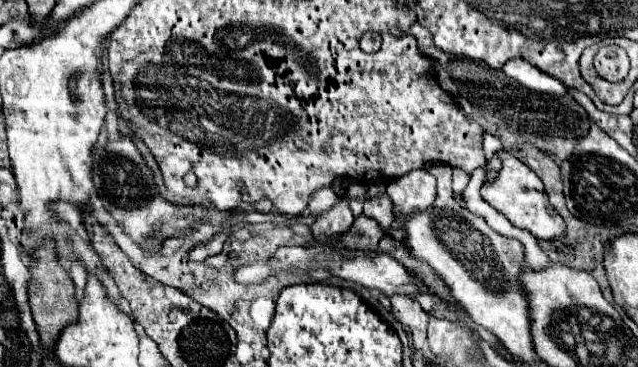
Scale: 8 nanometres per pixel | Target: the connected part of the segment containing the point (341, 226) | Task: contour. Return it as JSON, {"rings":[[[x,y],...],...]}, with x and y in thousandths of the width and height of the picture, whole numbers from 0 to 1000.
{"rings":[[[531,531],[528,553],[503,580],[494,608],[487,613],[487,629],[491,629],[491,646],[497,646],[500,662],[506,662],[513,646],[519,640],[528,640],[528,635],[541,635],[541,624],[547,624],[547,613],[553,608],[553,580],[547,569],[547,542]]]}

